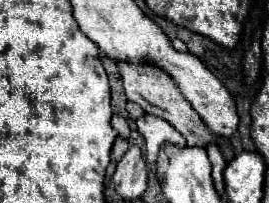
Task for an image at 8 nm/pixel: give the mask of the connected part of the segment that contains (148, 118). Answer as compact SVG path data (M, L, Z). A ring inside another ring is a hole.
M141 115L137 121L137 131L145 137L145 159L147 163L155 163L159 149L165 141L171 141L175 145L185 145L185 139L181 137L181 133L177 133L177 129L173 129L167 121L161 121L161 117L153 117L153 115Z

